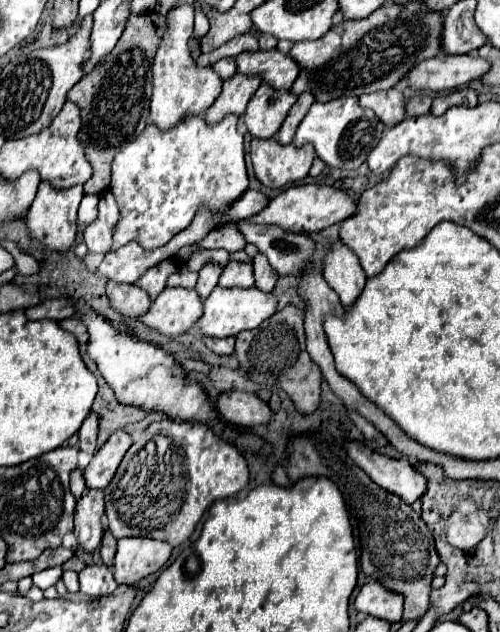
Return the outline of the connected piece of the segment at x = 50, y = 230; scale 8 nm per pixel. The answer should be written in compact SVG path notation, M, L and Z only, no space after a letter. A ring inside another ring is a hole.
M42 181L36 193L36 199L32 201L28 215L26 215L26 225L30 231L30 237L36 239L40 245L44 245L50 251L68 251L74 245L78 225L76 225L76 213L78 205L84 197L82 185L74 185L70 189L54 189L48 181Z

